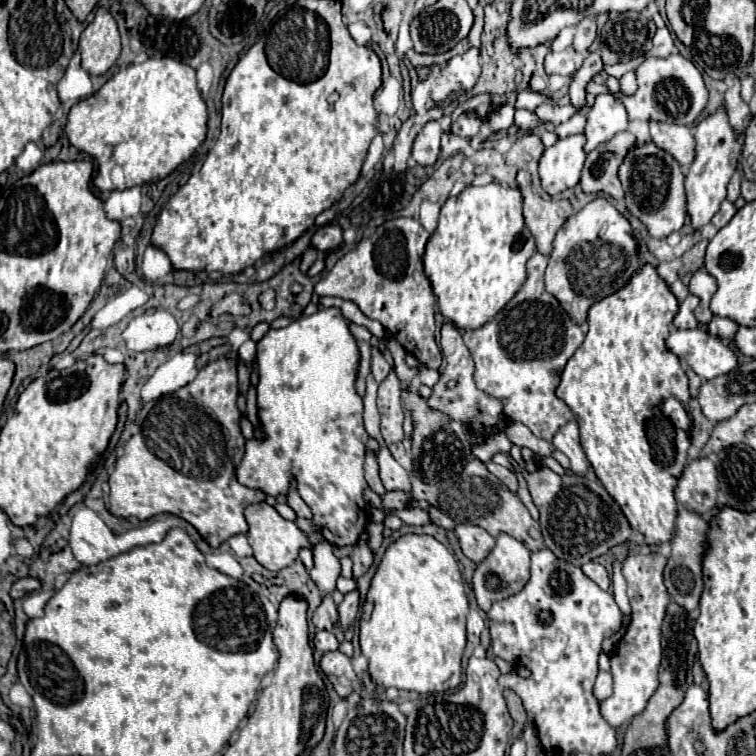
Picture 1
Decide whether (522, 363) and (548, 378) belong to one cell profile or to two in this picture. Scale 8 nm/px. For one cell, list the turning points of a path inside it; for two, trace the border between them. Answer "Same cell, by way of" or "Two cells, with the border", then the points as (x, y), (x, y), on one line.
Same cell, by way of (533, 376)

